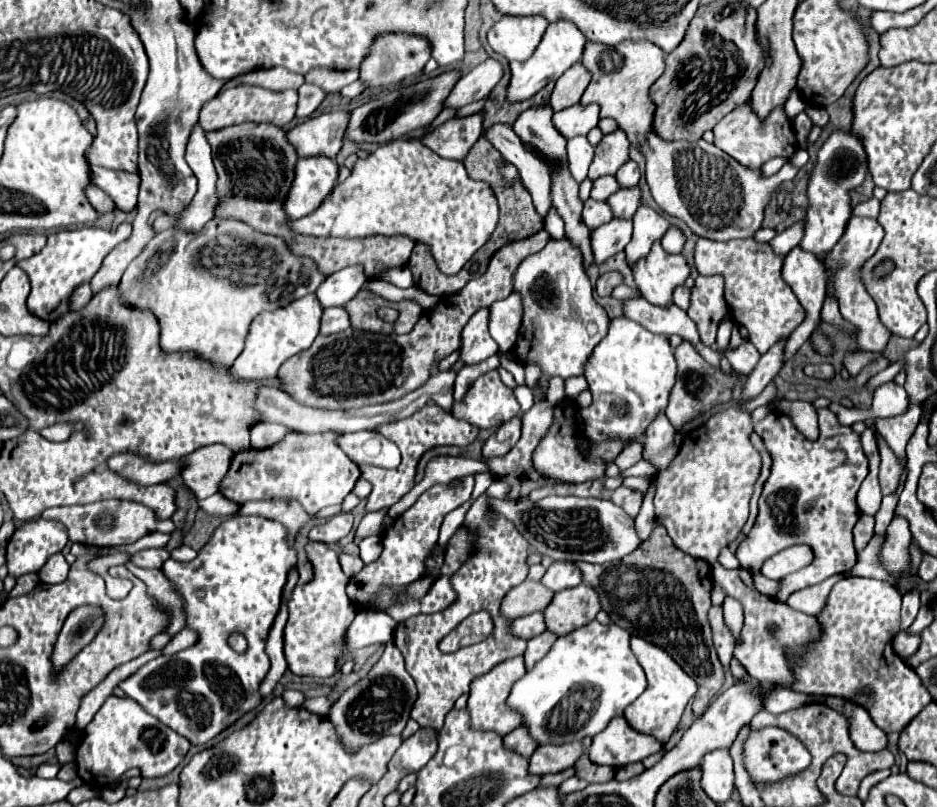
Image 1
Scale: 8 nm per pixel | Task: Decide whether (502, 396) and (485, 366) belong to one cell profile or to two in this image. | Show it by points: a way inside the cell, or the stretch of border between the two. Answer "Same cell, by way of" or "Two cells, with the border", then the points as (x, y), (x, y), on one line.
Two cells, with the border (455, 401), (463, 399), (467, 390), (477, 381), (477, 378), (484, 376), (486, 373), (491, 372), (491, 370), (498, 369)

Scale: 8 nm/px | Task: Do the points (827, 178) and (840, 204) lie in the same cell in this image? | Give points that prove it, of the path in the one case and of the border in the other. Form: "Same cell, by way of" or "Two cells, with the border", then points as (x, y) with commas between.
Same cell, by way of (839, 190)

